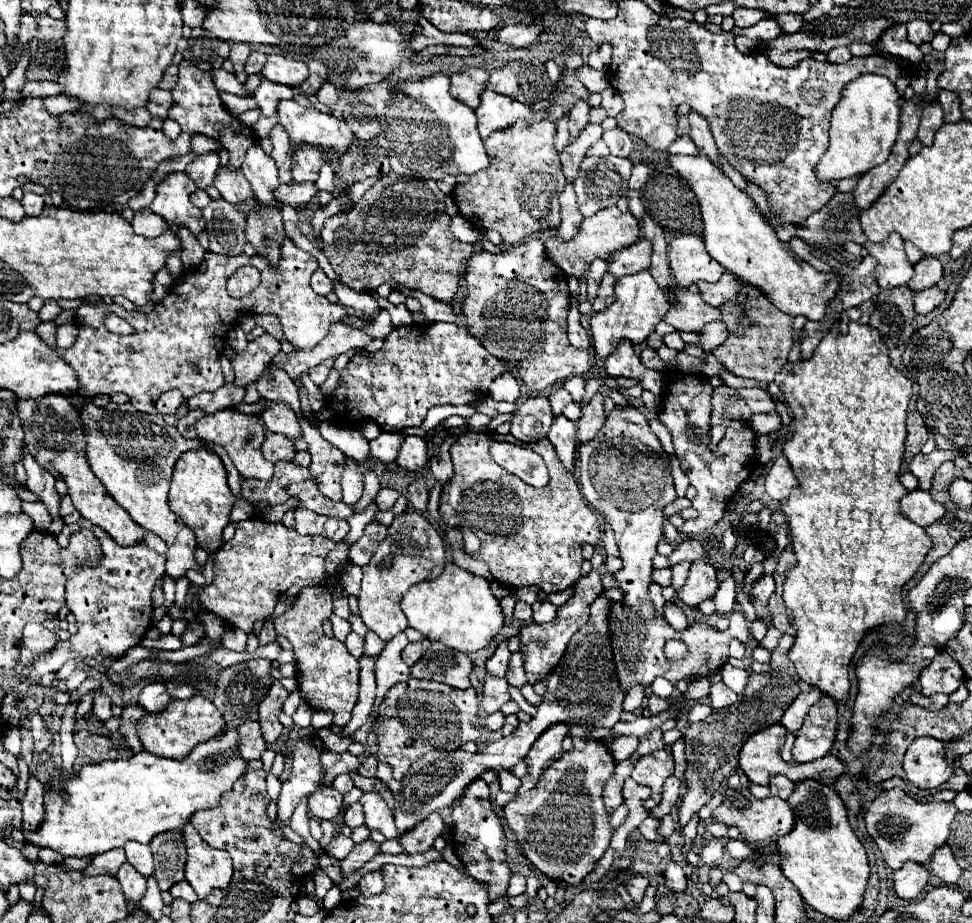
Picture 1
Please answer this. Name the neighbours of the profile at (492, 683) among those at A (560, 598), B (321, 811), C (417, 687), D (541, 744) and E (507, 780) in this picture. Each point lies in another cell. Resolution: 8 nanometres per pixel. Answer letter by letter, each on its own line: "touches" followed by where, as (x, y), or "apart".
A: apart
B: apart
C: touches (479, 702)
D: apart
E: apart

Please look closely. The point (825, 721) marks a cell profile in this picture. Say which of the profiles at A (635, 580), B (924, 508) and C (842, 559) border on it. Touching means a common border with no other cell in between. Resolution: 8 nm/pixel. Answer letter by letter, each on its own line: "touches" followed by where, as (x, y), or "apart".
A: apart
B: apart
C: touches (832, 698)

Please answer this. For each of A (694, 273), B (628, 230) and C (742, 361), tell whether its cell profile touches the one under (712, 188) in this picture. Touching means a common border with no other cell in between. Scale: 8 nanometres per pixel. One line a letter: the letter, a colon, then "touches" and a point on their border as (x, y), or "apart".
A: touches (712, 256)
B: apart
C: touches (767, 298)

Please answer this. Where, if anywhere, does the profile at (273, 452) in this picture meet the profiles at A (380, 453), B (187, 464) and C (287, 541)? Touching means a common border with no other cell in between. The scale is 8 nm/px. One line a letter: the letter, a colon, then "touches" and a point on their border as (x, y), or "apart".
A: apart
B: apart
C: apart

